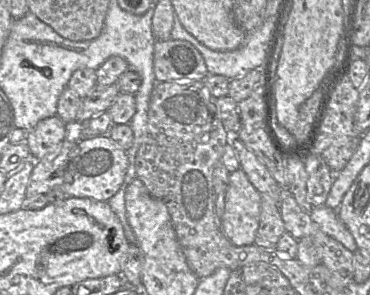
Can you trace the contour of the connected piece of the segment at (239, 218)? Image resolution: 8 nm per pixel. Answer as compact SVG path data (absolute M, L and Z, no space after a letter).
M243 170L229 175L225 209L221 217L225 236L236 246L255 243L261 212L261 193L249 181Z

